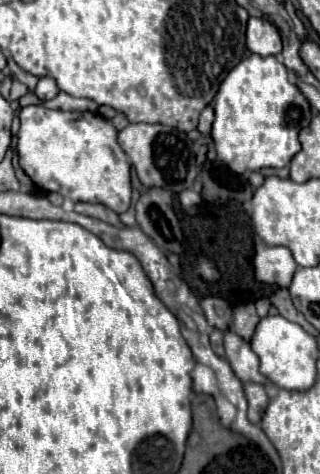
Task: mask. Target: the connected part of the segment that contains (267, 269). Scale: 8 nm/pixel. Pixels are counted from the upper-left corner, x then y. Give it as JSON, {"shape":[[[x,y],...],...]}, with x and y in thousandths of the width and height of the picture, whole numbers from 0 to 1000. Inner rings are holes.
{"shape":[[[800,513],[794,576],[806,593],[869,605],[906,605],[925,568],[931,555],[894,521],[838,521],[825,513]]]}

